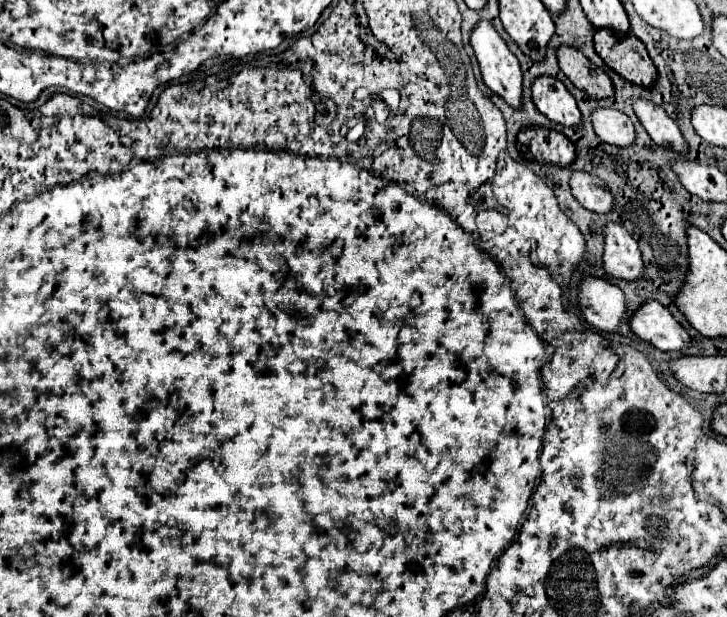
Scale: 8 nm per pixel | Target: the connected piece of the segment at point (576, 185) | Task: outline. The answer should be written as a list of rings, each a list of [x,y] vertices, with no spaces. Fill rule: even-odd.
[[[573,170],[569,186],[571,186],[571,194],[575,196],[575,200],[591,212],[607,214],[615,204],[613,196],[609,194],[609,190],[601,184],[601,180],[595,174]]]

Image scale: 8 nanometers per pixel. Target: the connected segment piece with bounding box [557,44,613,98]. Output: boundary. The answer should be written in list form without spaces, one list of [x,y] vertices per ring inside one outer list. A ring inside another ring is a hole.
[[[561,44],[557,48],[557,60],[559,60],[559,68],[565,72],[565,76],[579,90],[585,90],[589,96],[607,98],[613,92],[611,78],[605,74],[605,70],[601,70],[599,66],[595,66],[577,48]]]

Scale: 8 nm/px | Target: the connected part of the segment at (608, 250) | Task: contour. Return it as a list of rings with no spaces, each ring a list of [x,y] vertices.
[[[607,222],[603,226],[605,248],[603,248],[603,268],[607,274],[633,280],[643,274],[643,258],[637,242],[631,234],[617,222]]]

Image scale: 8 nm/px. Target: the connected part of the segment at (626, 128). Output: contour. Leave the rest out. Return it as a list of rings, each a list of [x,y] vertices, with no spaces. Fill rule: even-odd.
[[[595,108],[591,112],[595,134],[613,146],[629,146],[635,140],[635,128],[627,114],[613,108]]]

